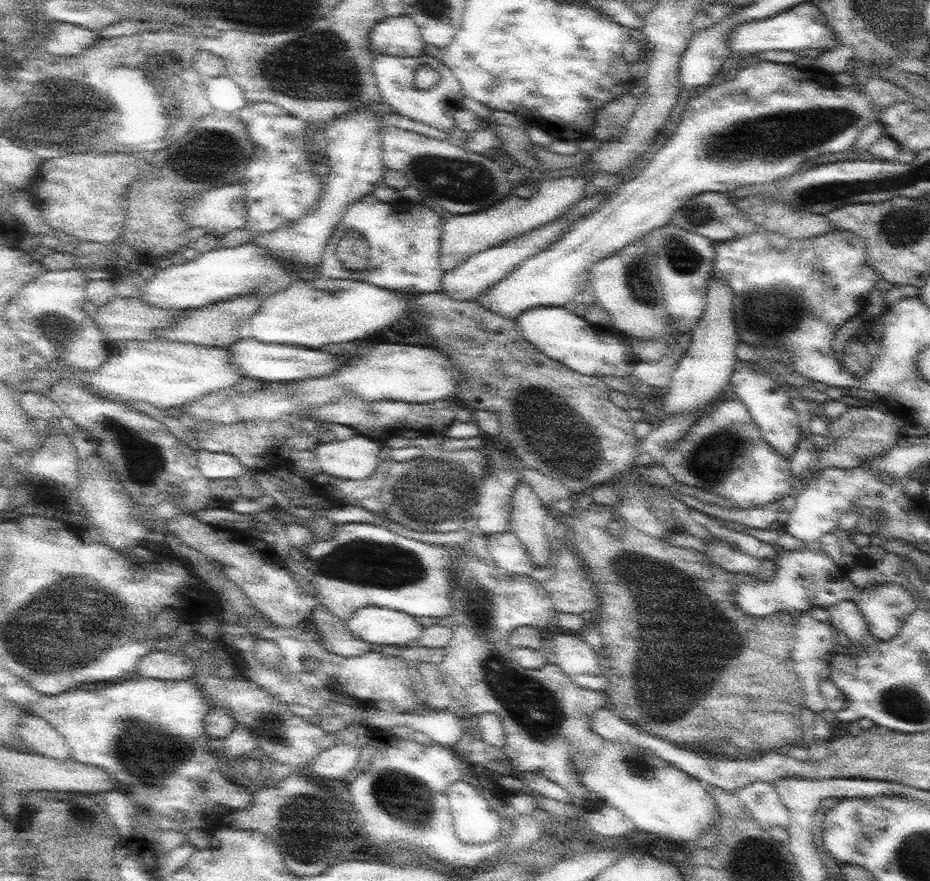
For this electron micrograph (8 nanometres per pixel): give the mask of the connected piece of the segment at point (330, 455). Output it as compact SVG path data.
M354 436L349 440L318 444L318 446L314 448L314 453L324 473L348 480L364 480L372 476L377 469L380 463L378 454L381 447L382 442L377 439L366 438L366 436Z

